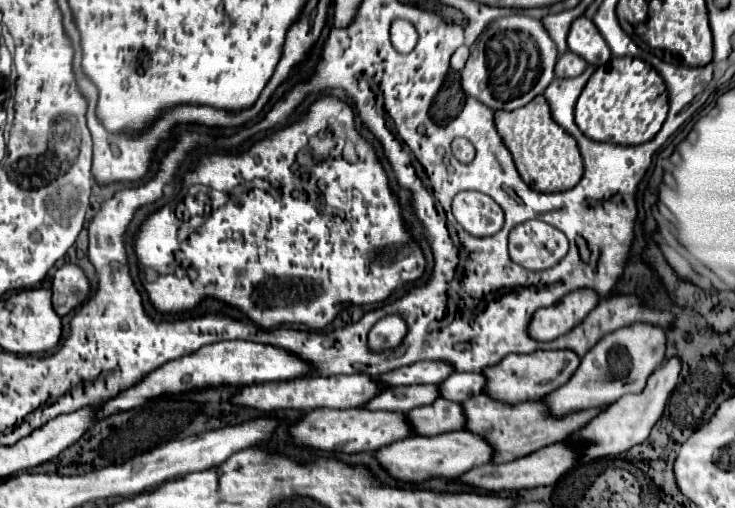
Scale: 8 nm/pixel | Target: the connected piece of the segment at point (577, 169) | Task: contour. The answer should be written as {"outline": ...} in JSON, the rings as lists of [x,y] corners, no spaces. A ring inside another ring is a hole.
{"outline":[[[536,96],[528,106],[520,110],[496,110],[494,124],[506,148],[512,152],[520,176],[530,188],[538,192],[562,192],[580,182],[584,168],[576,140],[554,122],[544,96]]]}

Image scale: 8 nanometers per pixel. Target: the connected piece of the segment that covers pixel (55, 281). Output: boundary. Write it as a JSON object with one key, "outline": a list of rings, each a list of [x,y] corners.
{"outline":[[[64,264],[52,278],[52,306],[56,314],[66,316],[78,308],[90,292],[88,278],[76,264]]]}

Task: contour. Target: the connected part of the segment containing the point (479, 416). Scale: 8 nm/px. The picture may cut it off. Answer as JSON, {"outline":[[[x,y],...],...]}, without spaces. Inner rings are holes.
{"outline":[[[484,394],[470,398],[462,404],[466,424],[464,430],[482,436],[490,446],[492,446],[492,460],[490,464],[500,464],[500,462],[512,462],[518,458],[524,458],[532,454],[534,450],[540,450],[544,446],[556,444],[566,440],[572,432],[580,430],[584,424],[592,420],[600,410],[586,410],[586,412],[576,412],[564,418],[552,418],[542,402],[522,402],[516,406],[504,406],[502,402],[496,402]]]}

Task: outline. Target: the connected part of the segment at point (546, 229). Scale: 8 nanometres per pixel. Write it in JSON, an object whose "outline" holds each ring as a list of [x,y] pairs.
{"outline":[[[532,220],[516,226],[510,234],[510,258],[528,270],[556,266],[568,252],[568,238],[546,222]]]}

